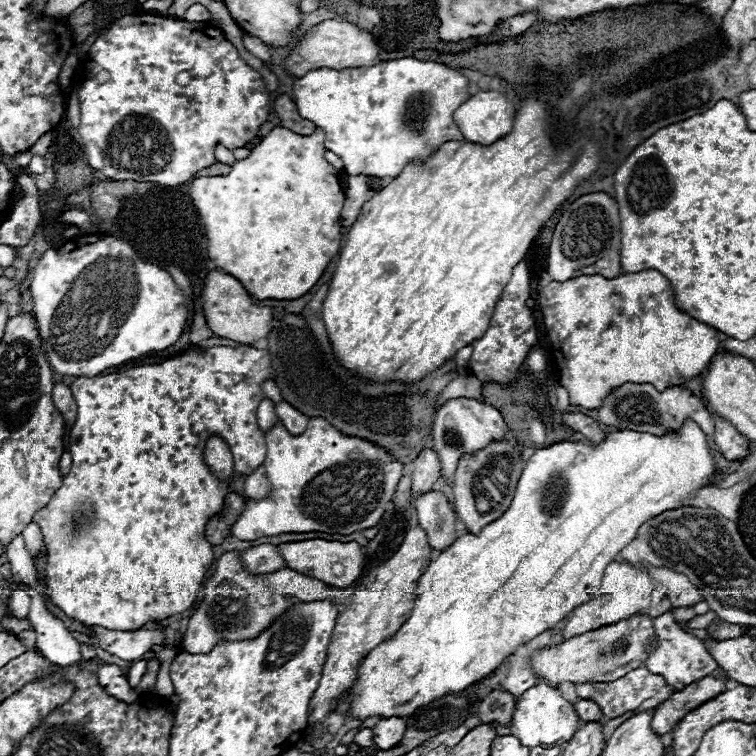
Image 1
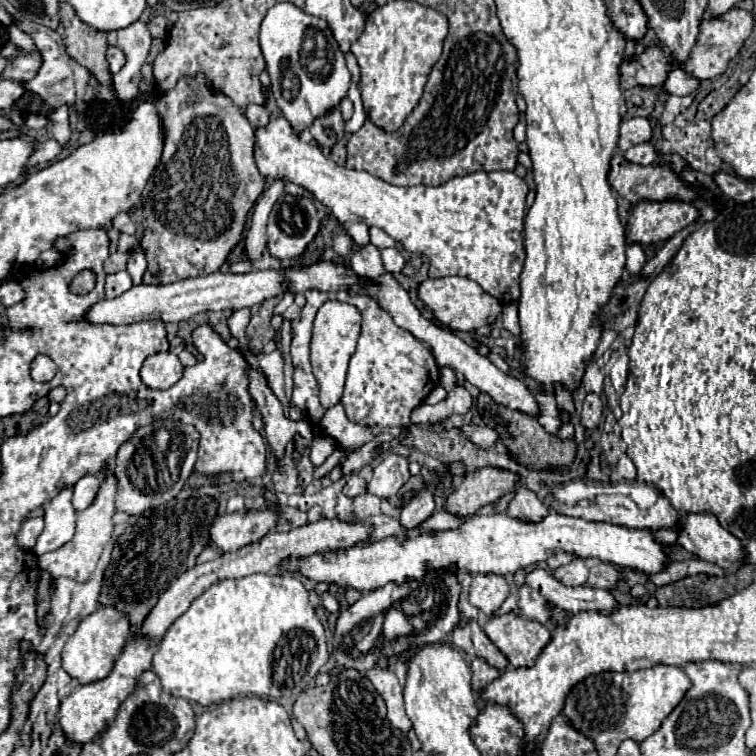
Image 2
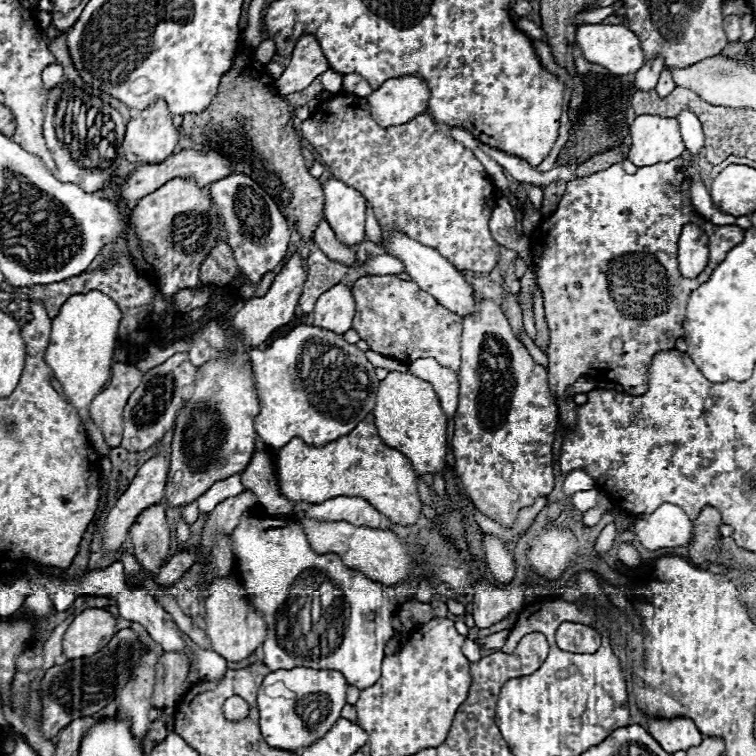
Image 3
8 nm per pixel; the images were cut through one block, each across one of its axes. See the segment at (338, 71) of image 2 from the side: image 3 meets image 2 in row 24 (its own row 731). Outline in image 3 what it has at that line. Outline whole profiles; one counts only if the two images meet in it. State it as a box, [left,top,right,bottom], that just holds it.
[260,668,348,754]

